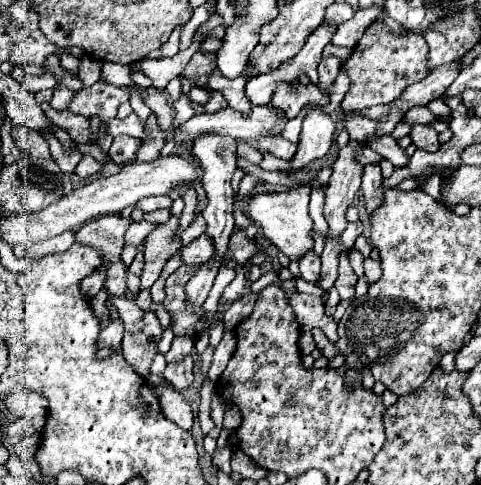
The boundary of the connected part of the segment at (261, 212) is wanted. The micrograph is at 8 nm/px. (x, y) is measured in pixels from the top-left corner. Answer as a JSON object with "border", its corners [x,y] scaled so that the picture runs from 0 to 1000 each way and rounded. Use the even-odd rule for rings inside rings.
{"border":[[[636,384],[603,392],[603,396],[582,396],[582,400],[536,396],[520,408],[511,429],[516,449],[541,466],[549,487],[570,507],[578,507],[586,524],[595,524],[603,536],[615,536],[615,540],[653,511],[653,495],[649,495],[653,458],[640,445],[640,408],[644,408],[644,388]]]}

